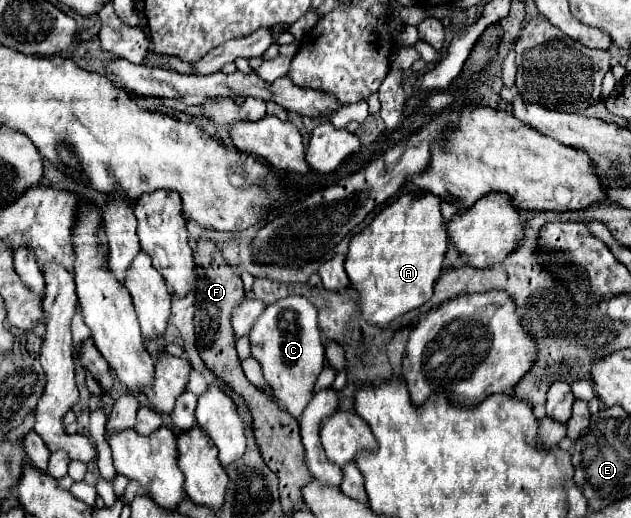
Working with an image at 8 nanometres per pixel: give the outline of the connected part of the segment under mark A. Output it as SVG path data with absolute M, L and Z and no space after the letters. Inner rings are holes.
M404 193L350 239L346 273L360 293L358 303L368 323L384 327L394 317L420 307L432 297L432 287L440 277L448 251L440 201L432 193Z

